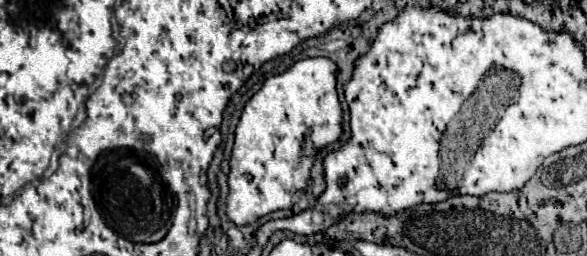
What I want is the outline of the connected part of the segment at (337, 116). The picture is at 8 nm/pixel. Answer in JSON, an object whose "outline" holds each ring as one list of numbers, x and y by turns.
{"outline":[[304,59,294,63,282,75,266,79,262,89,246,103,236,127,228,175,230,195,226,201,226,213,236,225,250,225,276,209,292,207,292,195,308,187,316,153,326,145,336,143,342,135,342,107,336,93,336,75,338,65,332,59]]}

